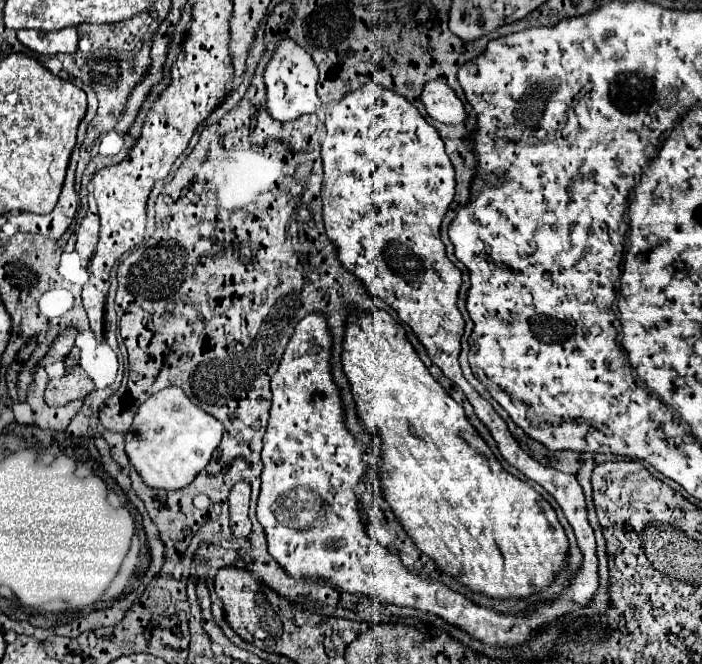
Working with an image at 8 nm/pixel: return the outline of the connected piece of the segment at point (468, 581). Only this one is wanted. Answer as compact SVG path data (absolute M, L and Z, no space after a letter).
M381 310L363 318L349 314L343 342L343 370L351 382L357 414L381 438L381 484L385 500L417 548L431 556L443 572L481 594L497 598L527 596L537 588L549 586L561 570L569 546L551 504L527 482L503 470L491 448L469 424L463 406L429 374L405 338L403 326Z

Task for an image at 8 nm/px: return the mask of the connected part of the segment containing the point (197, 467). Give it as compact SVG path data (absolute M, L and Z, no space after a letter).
M169 386L149 396L137 410L125 434L125 452L143 482L151 488L179 490L209 464L223 434L223 424L195 406L179 386Z

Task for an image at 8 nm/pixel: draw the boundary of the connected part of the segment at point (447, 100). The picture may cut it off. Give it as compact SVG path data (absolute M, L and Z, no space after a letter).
M431 80L425 84L421 92L421 102L427 114L437 122L459 124L467 118L463 102L447 84L439 84L439 80Z

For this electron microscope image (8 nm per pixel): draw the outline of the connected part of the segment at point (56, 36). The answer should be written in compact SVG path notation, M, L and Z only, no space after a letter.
M73 26L61 28L61 30L53 30L53 32L39 32L39 30L17 30L17 38L21 44L25 44L29 50L37 52L37 54L75 54L77 50L77 42L79 42L79 34Z

